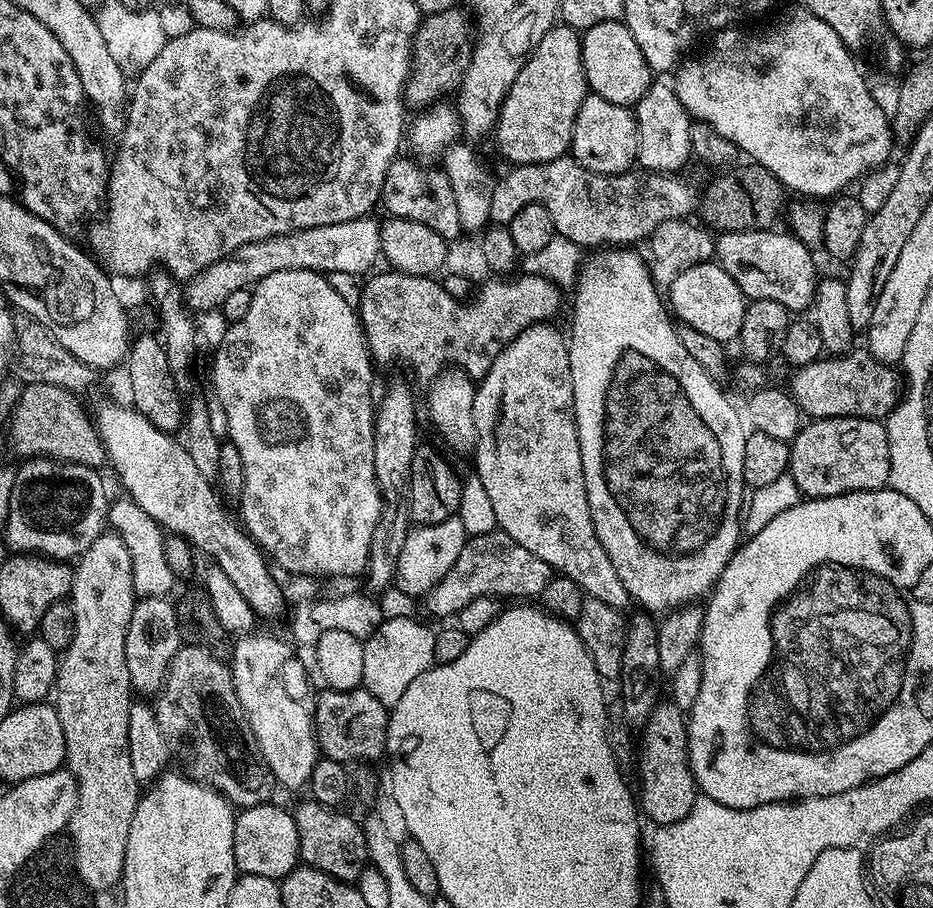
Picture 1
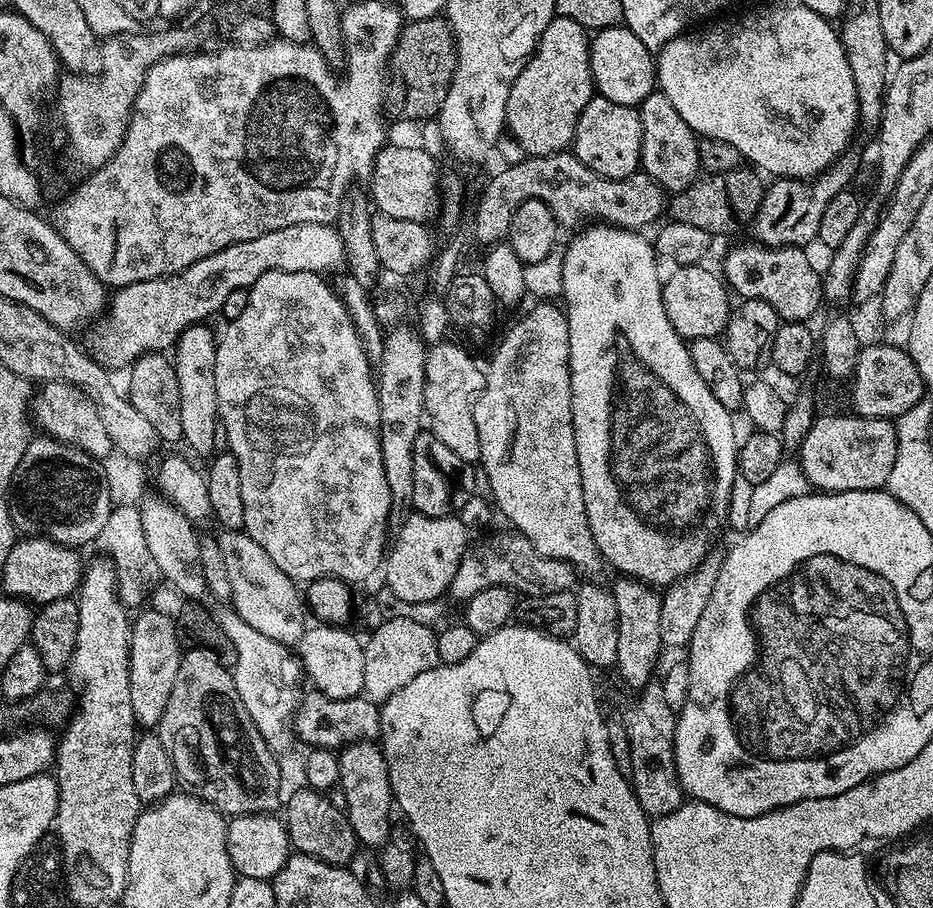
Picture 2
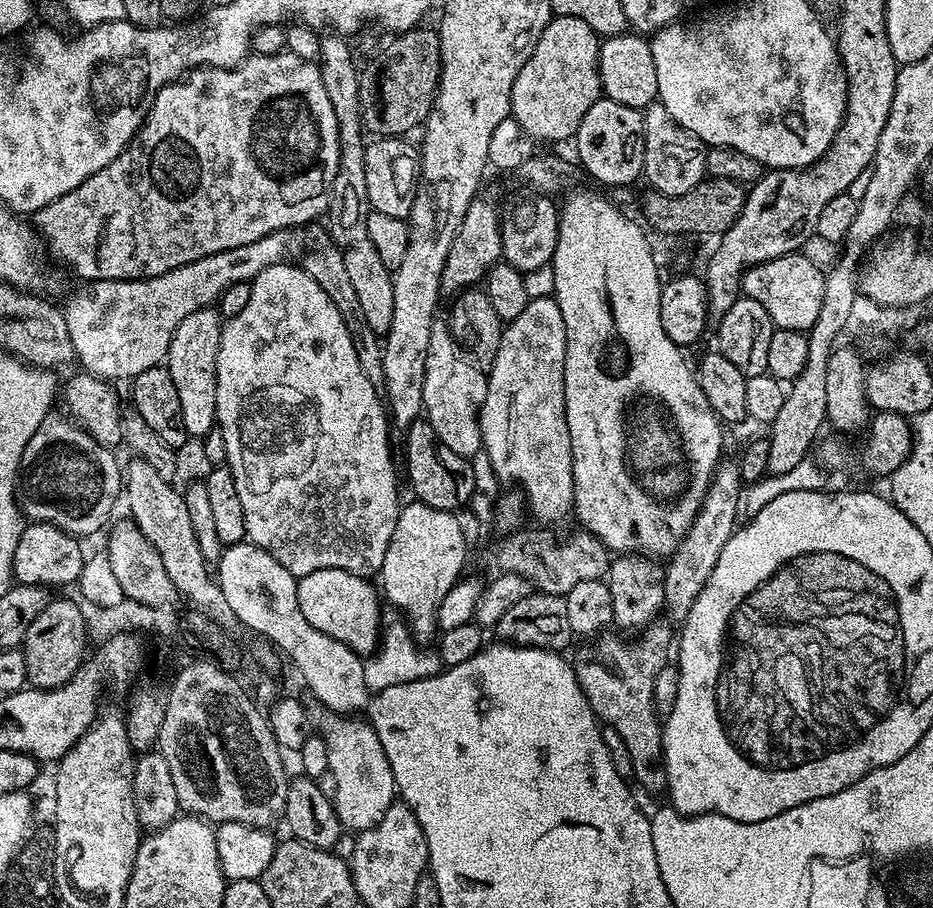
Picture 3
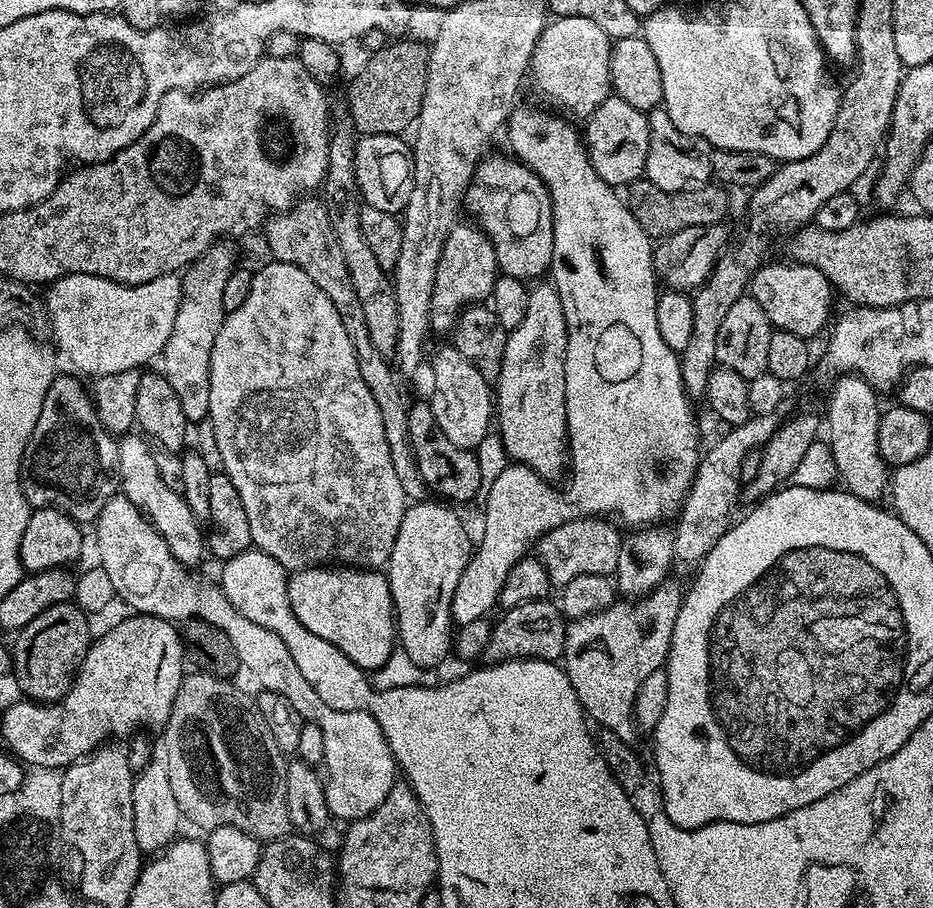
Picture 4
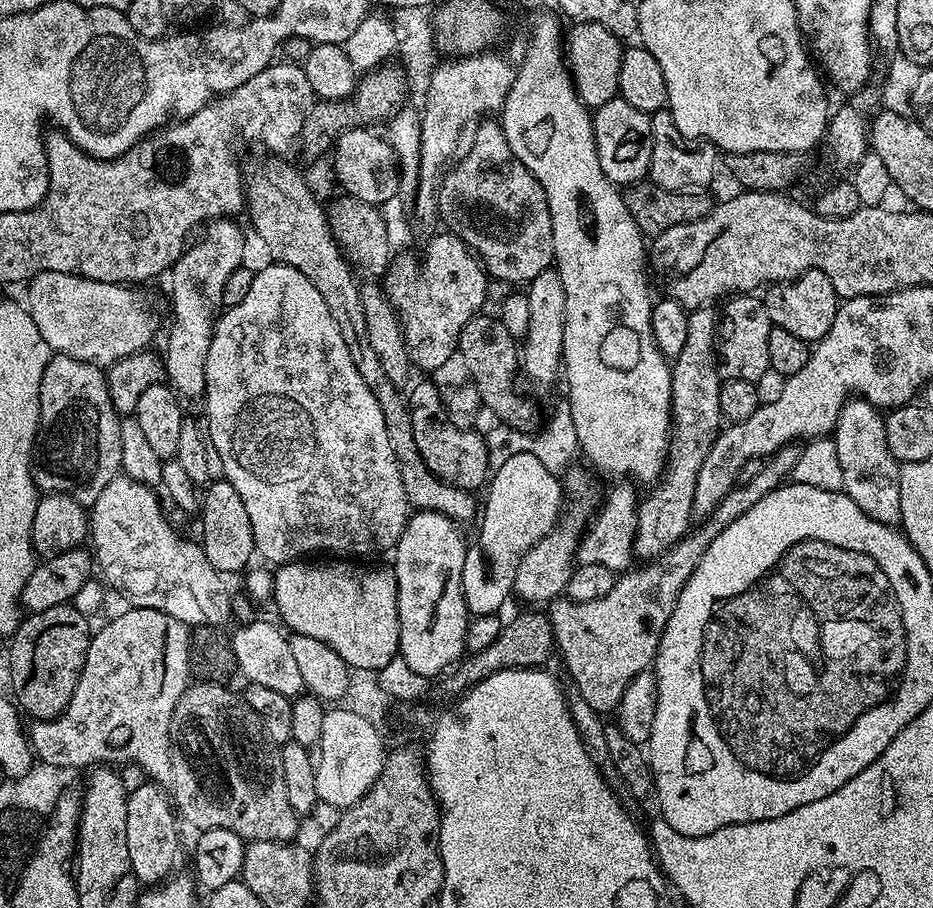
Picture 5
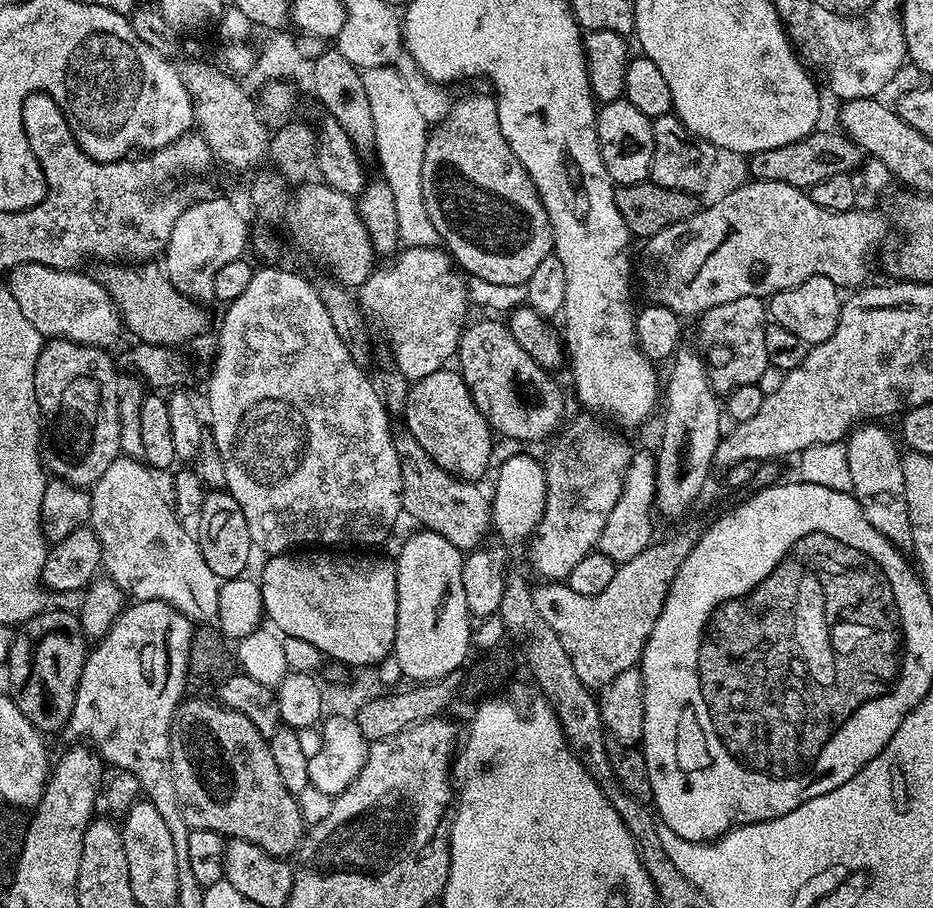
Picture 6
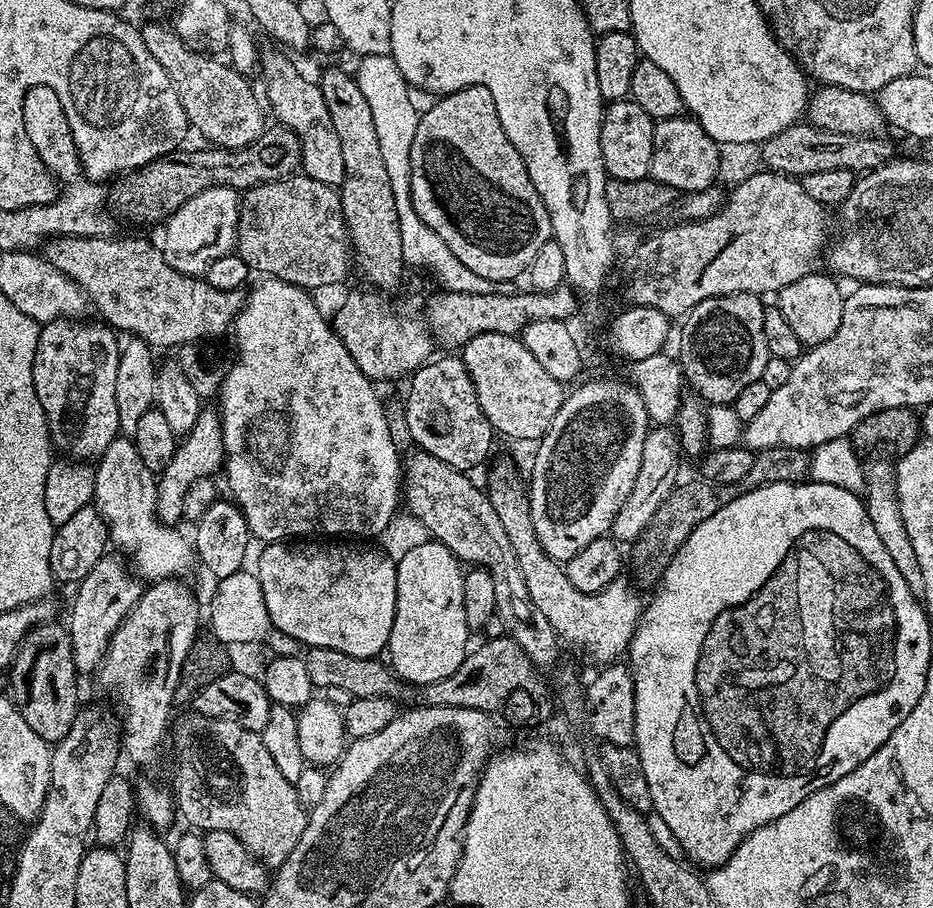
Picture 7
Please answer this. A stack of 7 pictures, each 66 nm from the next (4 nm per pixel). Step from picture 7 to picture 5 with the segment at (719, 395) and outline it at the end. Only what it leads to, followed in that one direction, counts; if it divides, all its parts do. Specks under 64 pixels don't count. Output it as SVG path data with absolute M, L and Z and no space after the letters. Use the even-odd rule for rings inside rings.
M736 294L718 316L716 326L716 362L729 380L750 380L755 382L762 374L770 371L769 339L773 322L766 314L763 299L756 294Z

